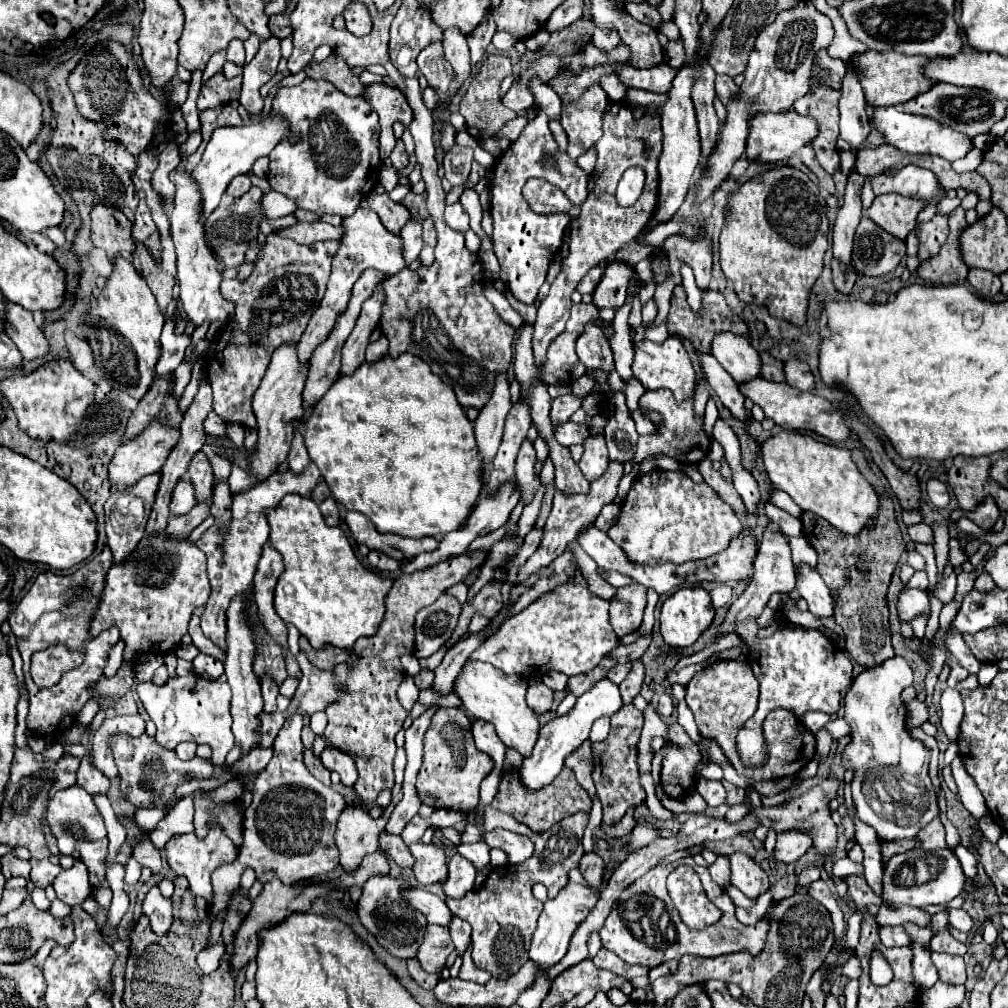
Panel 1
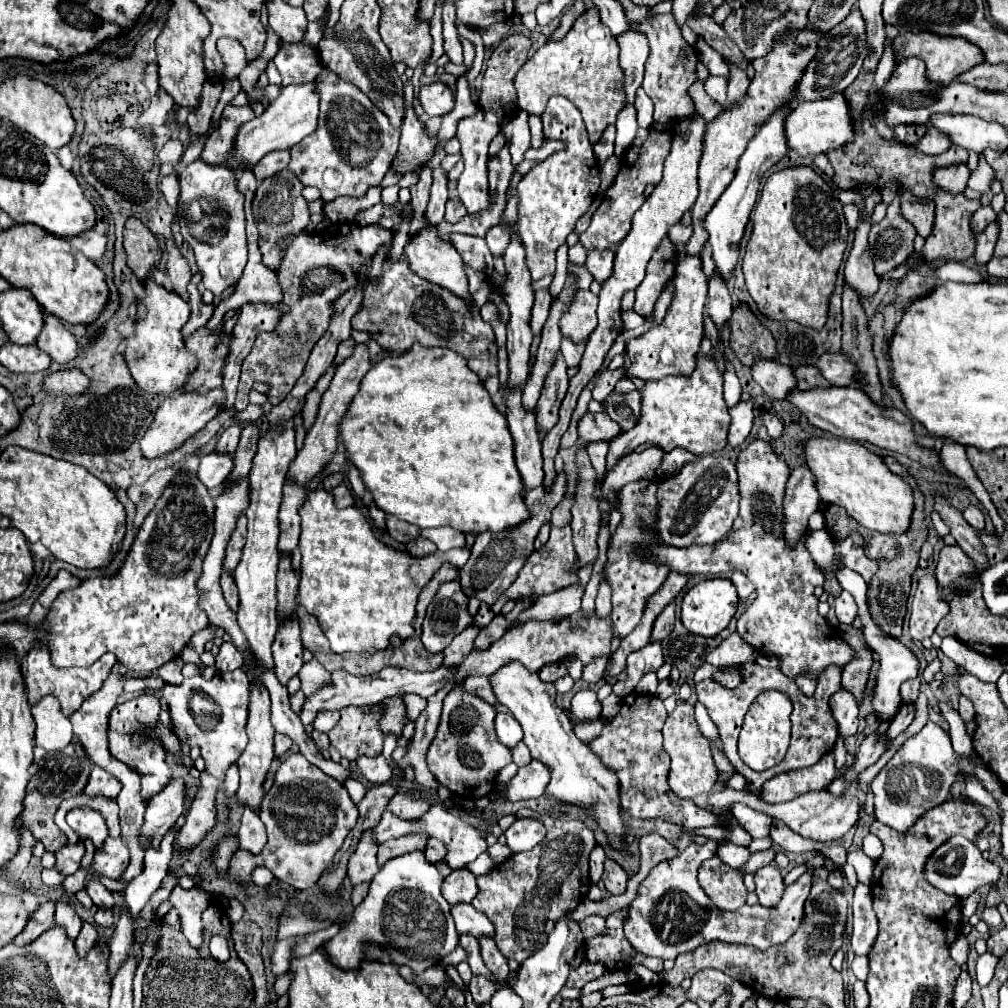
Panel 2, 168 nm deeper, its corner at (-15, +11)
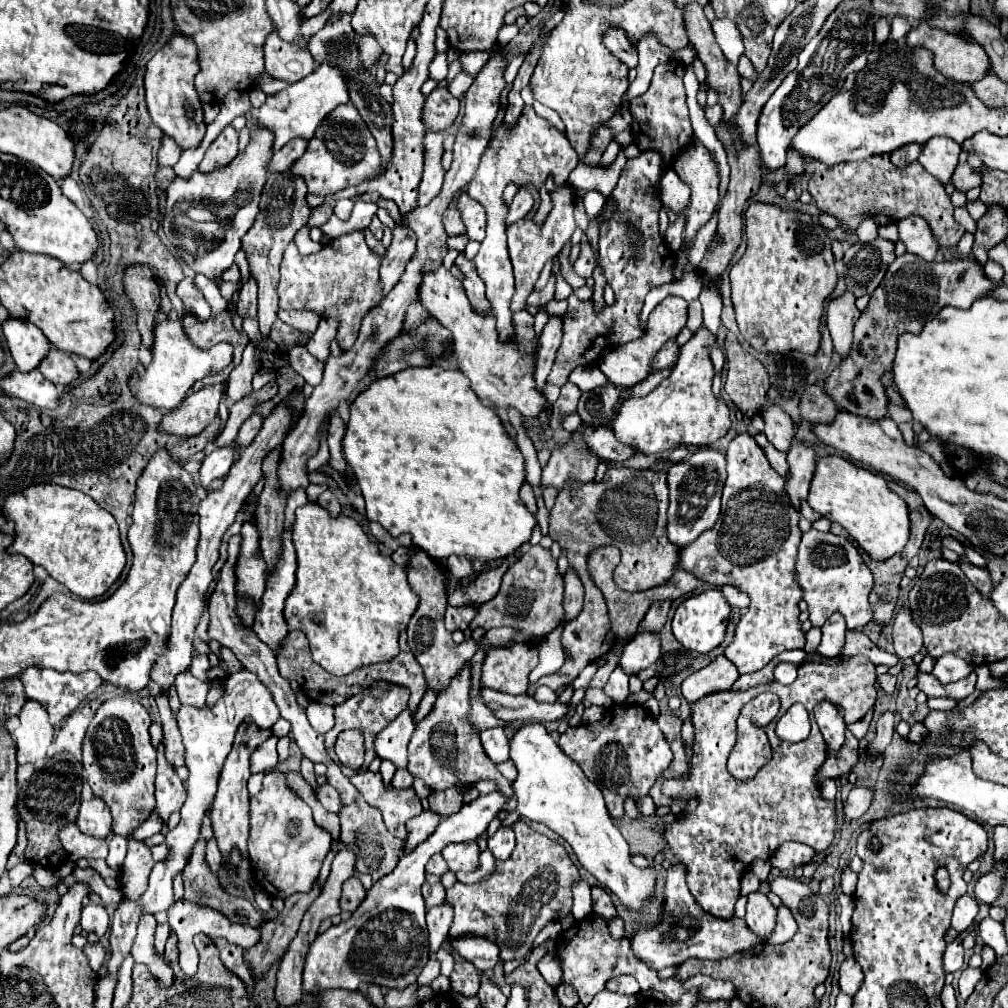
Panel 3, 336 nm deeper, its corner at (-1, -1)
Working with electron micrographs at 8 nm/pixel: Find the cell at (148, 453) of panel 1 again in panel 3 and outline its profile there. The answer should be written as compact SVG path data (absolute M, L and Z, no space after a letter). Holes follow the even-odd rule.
M215 384L199 392L191 392L175 410L163 416L157 430L161 430L161 434L171 434L177 438L197 436L217 416L221 390L223 384Z

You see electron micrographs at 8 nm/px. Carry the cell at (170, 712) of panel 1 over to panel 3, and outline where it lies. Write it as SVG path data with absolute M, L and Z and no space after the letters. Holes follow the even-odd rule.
M237 672L231 674L225 682L225 692L223 696L213 704L213 706L181 706L173 718L179 726L179 732L183 736L183 746L185 746L185 766L189 770L187 778L187 800L181 808L181 822L175 830L171 830L165 836L167 842L167 858L155 862L149 878L149 888L139 900L123 900L111 920L111 930L109 930L109 958L105 962L105 970L111 978L119 978L119 968L123 960L131 954L135 936L137 936L137 922L141 920L143 914L157 914L159 910L167 910L173 900L173 878L181 874L185 868L185 862L189 854L193 852L193 846L199 840L201 834L201 824L205 810L213 804L213 798L217 794L217 780L221 776L225 758L229 756L234 742L237 726L250 717L261 730L269 730L277 720L279 720L279 710L273 702L273 696L269 694L269 688L263 686L257 676L251 672Z

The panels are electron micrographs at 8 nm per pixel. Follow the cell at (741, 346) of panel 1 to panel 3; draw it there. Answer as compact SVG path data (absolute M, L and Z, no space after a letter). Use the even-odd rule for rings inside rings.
M769 404L761 410L763 422L765 422L765 436L777 450L787 452L793 440L793 420L785 410L781 410L777 404Z

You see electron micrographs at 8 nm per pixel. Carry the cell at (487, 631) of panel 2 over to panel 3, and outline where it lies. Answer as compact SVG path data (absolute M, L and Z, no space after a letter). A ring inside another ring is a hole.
M471 660L451 678L449 686L437 698L433 710L417 724L411 742L409 742L409 764L407 770L421 778L431 790L469 790L479 780L497 782L499 790L505 790L511 796L511 782L507 782L497 766L485 758L485 750L481 746L479 730L469 722L471 712Z

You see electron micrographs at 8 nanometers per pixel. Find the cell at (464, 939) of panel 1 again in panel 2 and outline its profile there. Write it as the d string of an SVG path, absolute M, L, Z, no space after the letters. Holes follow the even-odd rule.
M479 938L479 944L481 944L481 956L483 956L485 966L497 978L497 982L501 982L501 988L503 988L503 982L507 982L507 974L509 974L507 958L499 952L495 940L491 940L491 938Z

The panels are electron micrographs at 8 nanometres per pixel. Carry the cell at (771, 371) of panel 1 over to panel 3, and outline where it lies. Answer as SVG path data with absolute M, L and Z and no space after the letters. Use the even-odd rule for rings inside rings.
M813 384L807 386L803 392L799 400L799 412L801 418L807 422L831 422L833 414L837 412L837 406L833 400L829 400L821 386Z

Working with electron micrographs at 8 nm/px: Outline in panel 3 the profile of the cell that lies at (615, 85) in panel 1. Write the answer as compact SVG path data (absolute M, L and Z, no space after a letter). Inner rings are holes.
M669 60L655 68L651 86L645 94L631 100L631 114L633 114L633 138L641 150L661 150L665 154L665 162L671 162L671 156L679 154L683 146L689 144L693 138L689 110L685 102L685 88L683 88L683 74L685 64L677 60Z

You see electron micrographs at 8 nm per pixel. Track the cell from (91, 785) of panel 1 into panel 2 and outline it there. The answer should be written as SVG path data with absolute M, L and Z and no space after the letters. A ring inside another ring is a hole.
M99 766L93 768L89 782L87 782L87 796L105 796L105 798L117 798L121 790L121 784L117 778L111 778L105 770L99 770Z

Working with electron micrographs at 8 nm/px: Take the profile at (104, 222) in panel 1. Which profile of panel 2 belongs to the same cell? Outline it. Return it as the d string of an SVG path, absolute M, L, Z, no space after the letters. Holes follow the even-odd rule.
M129 218L125 224L125 252L127 252L127 266L133 270L133 274L145 282L157 262L161 260L161 248L157 238L151 234L151 230L137 218Z

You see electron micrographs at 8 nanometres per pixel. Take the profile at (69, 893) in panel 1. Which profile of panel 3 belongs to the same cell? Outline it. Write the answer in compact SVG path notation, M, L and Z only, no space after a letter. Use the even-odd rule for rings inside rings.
M87 904L81 910L81 928L85 932L95 932L99 938L109 930L109 916L103 906Z

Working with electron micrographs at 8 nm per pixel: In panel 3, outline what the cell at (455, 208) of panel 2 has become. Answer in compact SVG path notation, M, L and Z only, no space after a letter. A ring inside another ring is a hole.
M451 204L445 214L443 214L443 226L445 226L445 232L447 236L459 236L459 234L465 234L465 226L461 222L461 216L457 214L457 208Z

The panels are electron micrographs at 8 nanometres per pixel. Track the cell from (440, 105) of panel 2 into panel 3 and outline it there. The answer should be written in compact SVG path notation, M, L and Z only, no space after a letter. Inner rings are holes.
M437 86L431 94L425 96L421 120L425 128L441 132L453 124L459 114L459 100L453 98L445 86Z

